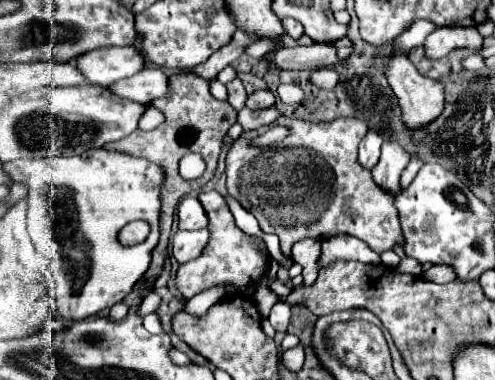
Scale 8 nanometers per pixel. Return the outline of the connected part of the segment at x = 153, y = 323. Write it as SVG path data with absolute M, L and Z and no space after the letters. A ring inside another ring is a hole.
M155 313L144 317L143 326L152 334L159 334L163 331L161 321Z

